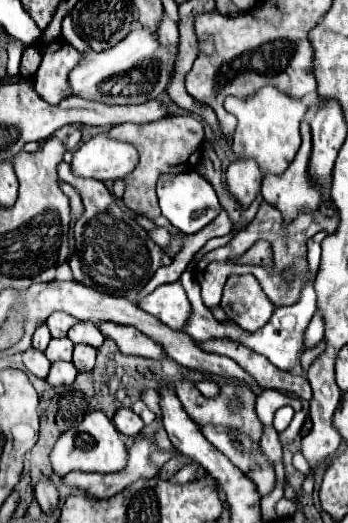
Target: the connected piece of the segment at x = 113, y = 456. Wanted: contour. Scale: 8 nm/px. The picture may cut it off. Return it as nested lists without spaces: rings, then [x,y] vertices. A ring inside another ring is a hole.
[[[102,412],[88,414],[76,428],[66,430],[54,444],[50,452],[50,462],[54,474],[64,478],[72,470],[84,472],[116,472],[126,466],[126,446],[120,438],[120,432],[112,426],[112,420]]]

